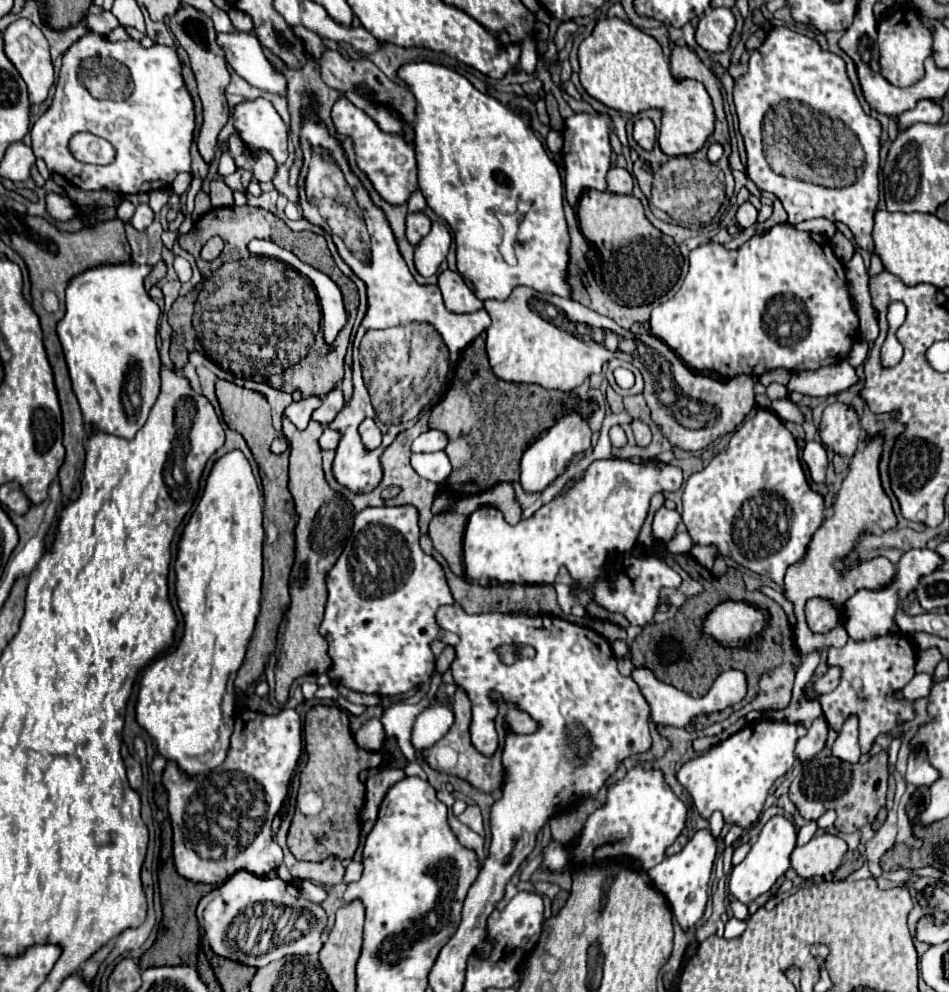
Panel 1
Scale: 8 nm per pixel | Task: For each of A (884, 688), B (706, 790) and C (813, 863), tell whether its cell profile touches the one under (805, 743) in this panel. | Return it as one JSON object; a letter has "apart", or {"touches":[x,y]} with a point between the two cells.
{"A":{"touches":[826,721]},"B":{"touches":[796,743]},"C":"apart"}

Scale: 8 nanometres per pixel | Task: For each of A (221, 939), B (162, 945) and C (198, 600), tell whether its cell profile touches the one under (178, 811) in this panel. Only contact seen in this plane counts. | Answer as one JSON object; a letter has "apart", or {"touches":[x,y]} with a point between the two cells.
{"A":{"touches":[242,870]},"B":{"touches":[193,880]},"C":{"touches":[213,768]}}

